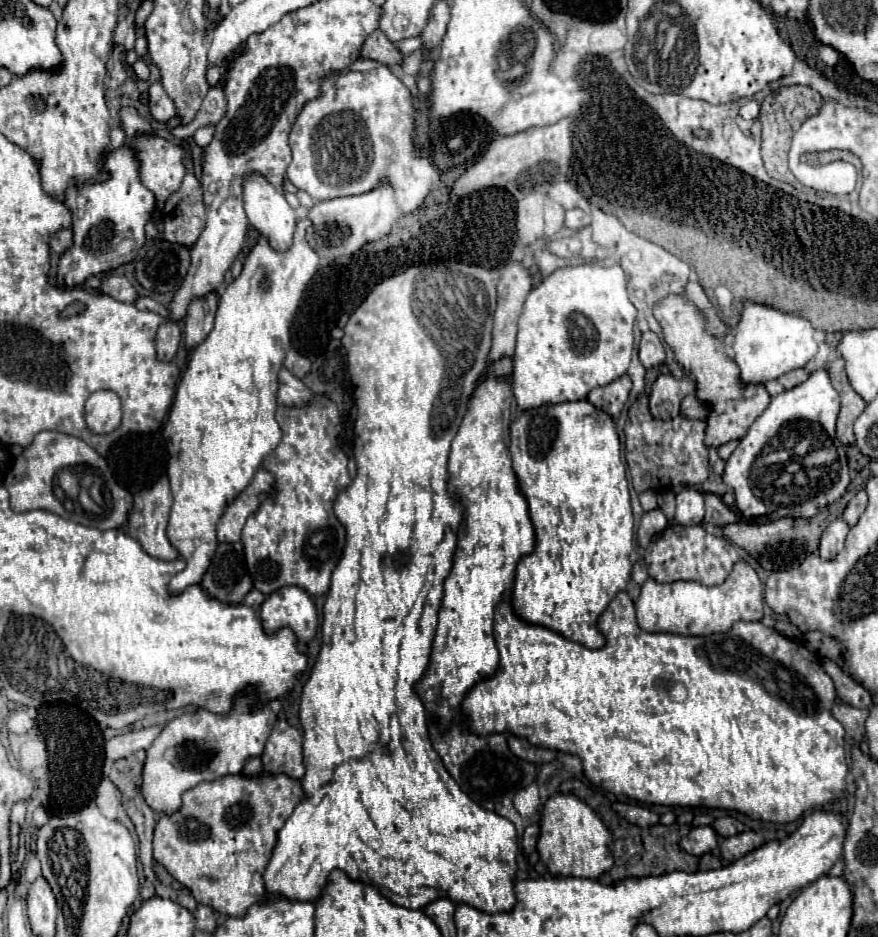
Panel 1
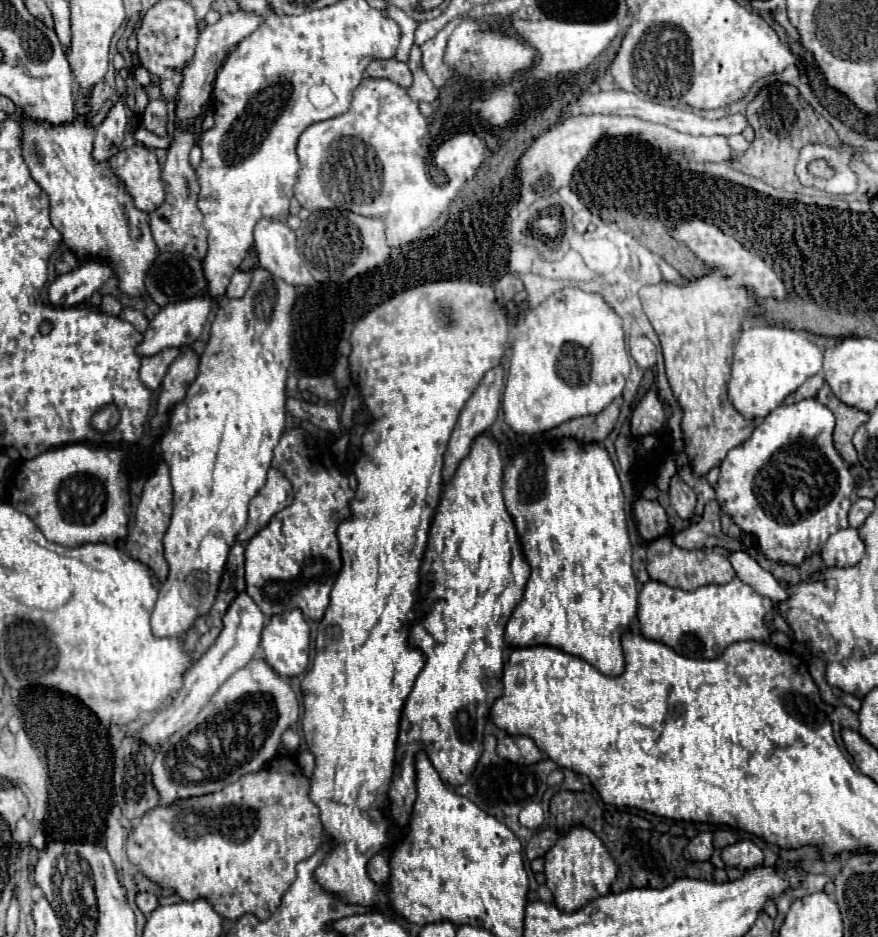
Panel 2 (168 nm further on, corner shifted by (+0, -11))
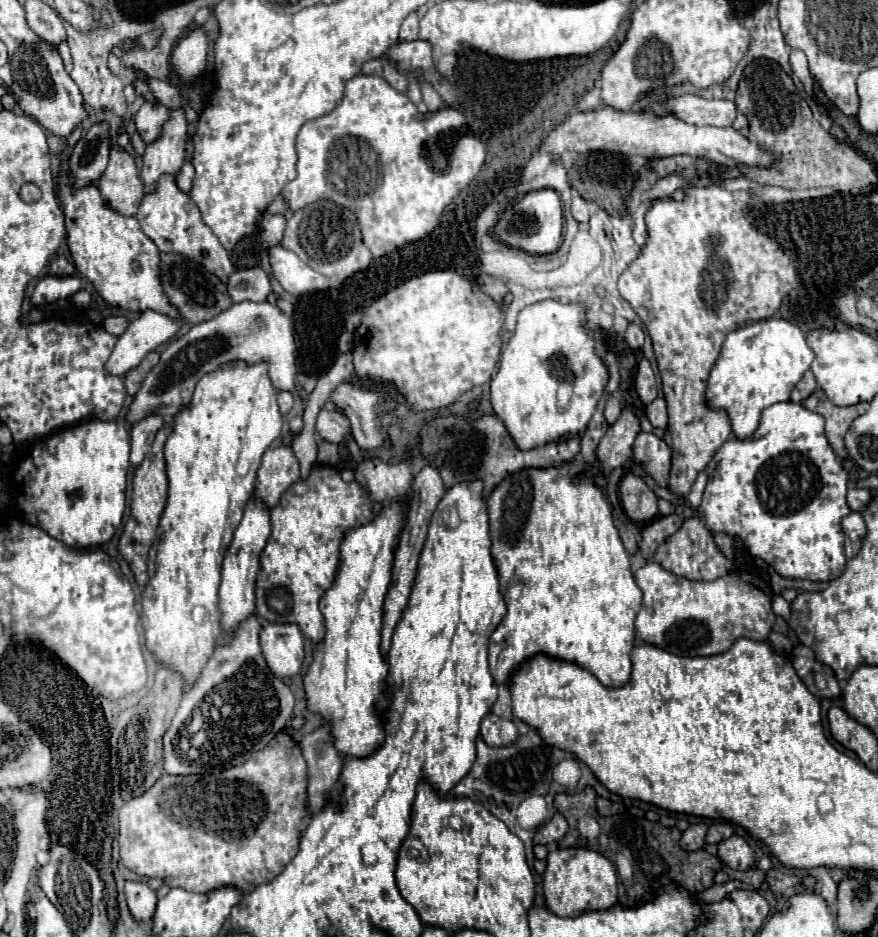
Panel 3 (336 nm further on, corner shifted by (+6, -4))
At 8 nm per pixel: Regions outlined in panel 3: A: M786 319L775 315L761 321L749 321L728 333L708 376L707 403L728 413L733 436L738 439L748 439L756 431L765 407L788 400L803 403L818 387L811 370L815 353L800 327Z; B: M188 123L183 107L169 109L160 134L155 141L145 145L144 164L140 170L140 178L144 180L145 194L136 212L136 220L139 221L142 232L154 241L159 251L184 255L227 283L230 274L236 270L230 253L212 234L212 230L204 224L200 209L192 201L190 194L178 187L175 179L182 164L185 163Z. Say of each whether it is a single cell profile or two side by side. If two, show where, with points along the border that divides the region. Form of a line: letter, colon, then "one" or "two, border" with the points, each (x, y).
A: two, border (810, 370), (793, 386), (789, 396), (790, 399)
B: two, border (174, 176), (170, 172), (164, 172), (155, 181), (152, 189), (145, 192)

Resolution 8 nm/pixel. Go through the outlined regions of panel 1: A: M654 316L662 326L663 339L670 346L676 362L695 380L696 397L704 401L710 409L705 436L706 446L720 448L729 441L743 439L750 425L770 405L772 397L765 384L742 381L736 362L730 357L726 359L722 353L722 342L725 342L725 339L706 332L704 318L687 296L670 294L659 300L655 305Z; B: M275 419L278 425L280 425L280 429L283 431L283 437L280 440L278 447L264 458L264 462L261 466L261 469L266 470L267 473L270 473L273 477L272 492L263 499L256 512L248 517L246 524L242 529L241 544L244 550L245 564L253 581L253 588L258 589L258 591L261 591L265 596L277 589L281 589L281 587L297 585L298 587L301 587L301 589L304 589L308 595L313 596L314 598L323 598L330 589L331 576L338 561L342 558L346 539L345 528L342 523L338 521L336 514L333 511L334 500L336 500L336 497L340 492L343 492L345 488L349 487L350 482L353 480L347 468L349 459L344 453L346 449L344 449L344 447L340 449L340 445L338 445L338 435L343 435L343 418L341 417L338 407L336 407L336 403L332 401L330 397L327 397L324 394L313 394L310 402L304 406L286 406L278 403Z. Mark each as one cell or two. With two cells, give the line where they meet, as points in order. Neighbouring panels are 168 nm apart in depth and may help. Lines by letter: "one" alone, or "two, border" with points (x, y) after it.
A: one
B: one

